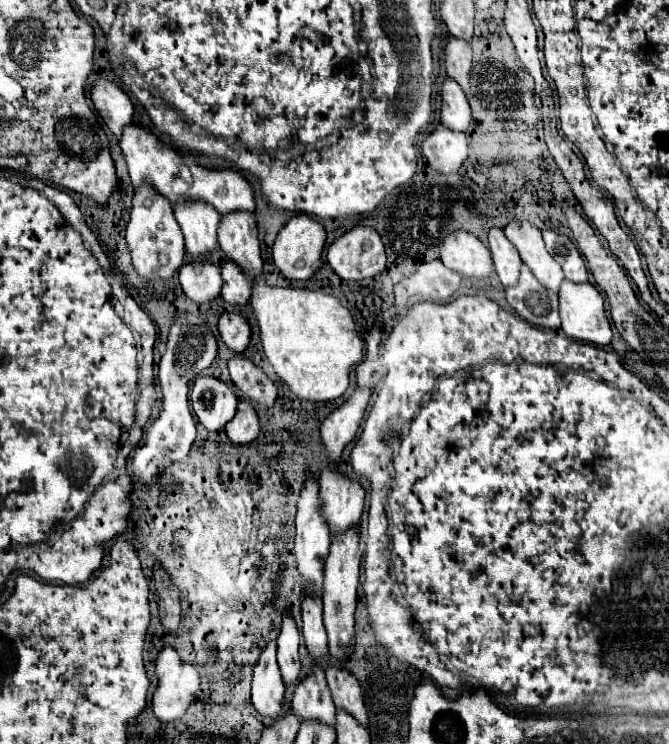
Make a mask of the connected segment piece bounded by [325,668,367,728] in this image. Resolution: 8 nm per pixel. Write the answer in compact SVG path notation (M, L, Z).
M329 668L325 670L325 674L327 674L327 684L331 690L335 708L349 712L361 726L367 728L367 712L365 712L359 682L349 672L337 670L337 668Z

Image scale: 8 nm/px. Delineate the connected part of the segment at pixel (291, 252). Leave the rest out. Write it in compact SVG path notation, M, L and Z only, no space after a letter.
M297 214L281 228L281 232L273 244L275 266L289 280L309 280L315 274L315 270L321 268L321 264L323 264L323 260L321 260L323 246L325 246L325 228L315 218Z

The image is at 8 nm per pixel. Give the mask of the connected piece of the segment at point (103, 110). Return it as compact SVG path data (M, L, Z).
M99 80L93 84L91 100L95 104L95 110L107 124L107 128L117 138L121 138L125 126L133 122L133 104L129 96L115 82Z

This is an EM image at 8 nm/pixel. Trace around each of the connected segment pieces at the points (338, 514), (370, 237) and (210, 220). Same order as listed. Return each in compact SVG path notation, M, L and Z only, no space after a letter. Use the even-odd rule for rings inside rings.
M327 466L319 478L319 500L321 516L325 518L329 532L337 536L355 528L361 520L365 490L359 484L349 482L337 468Z
M357 226L329 246L327 262L341 280L373 278L385 270L385 248L373 228Z
M181 206L175 218L185 236L185 248L193 258L201 258L219 248L217 228L221 216L211 206Z

